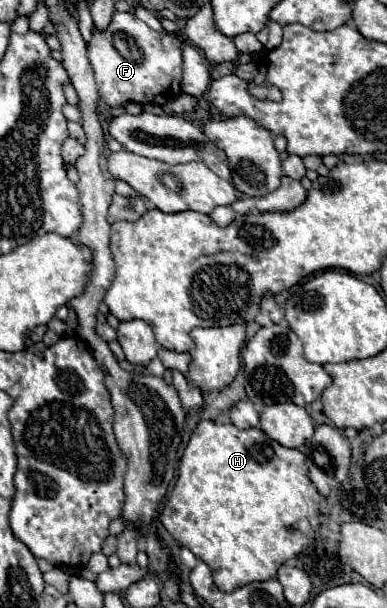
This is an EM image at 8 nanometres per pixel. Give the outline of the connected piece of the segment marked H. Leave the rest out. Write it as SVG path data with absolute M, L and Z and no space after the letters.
M200 420L196 430L192 432L190 436L190 442L182 454L182 460L180 460L180 476L178 476L178 482L160 514L160 522L164 524L164 528L174 536L174 540L180 544L180 546L186 546L188 550L194 552L196 558L200 558L202 562L210 564L210 570L212 570L212 576L214 576L214 584L222 590L222 592L232 592L240 586L246 586L250 582L264 582L264 580L270 580L276 576L276 570L290 558L296 558L300 552L304 552L312 540L314 540L314 534L320 526L320 502L322 502L322 494L316 490L316 486L312 484L312 480L308 478L308 466L306 466L306 456L300 452L300 450L292 450L292 448L284 448L282 444L270 440L264 436L262 430L258 428L250 428L246 432L234 428L232 424L216 424L216 422L210 422L210 420Z

